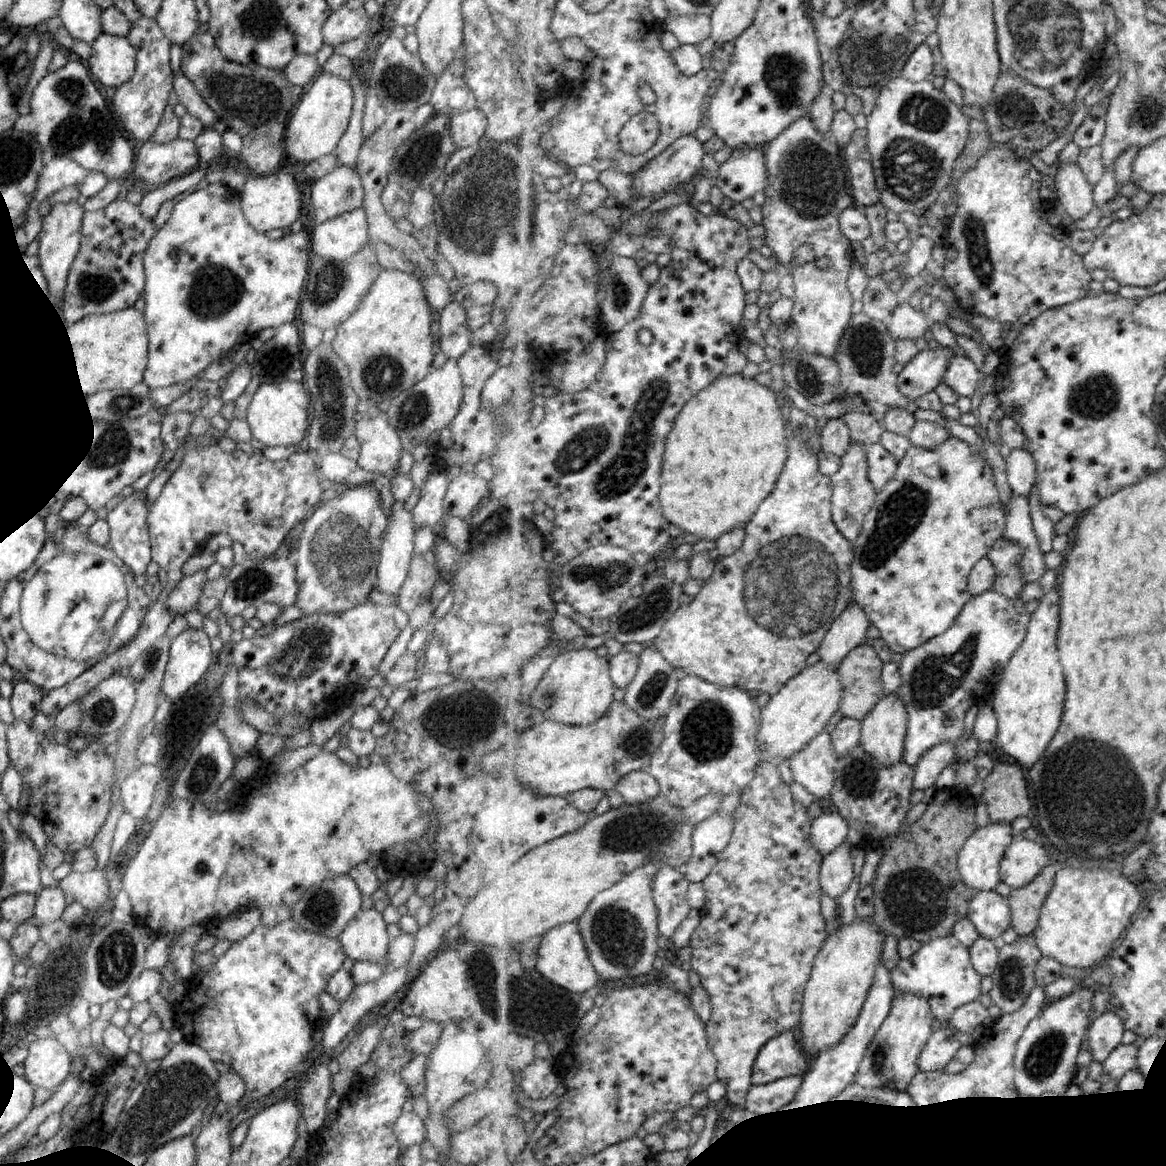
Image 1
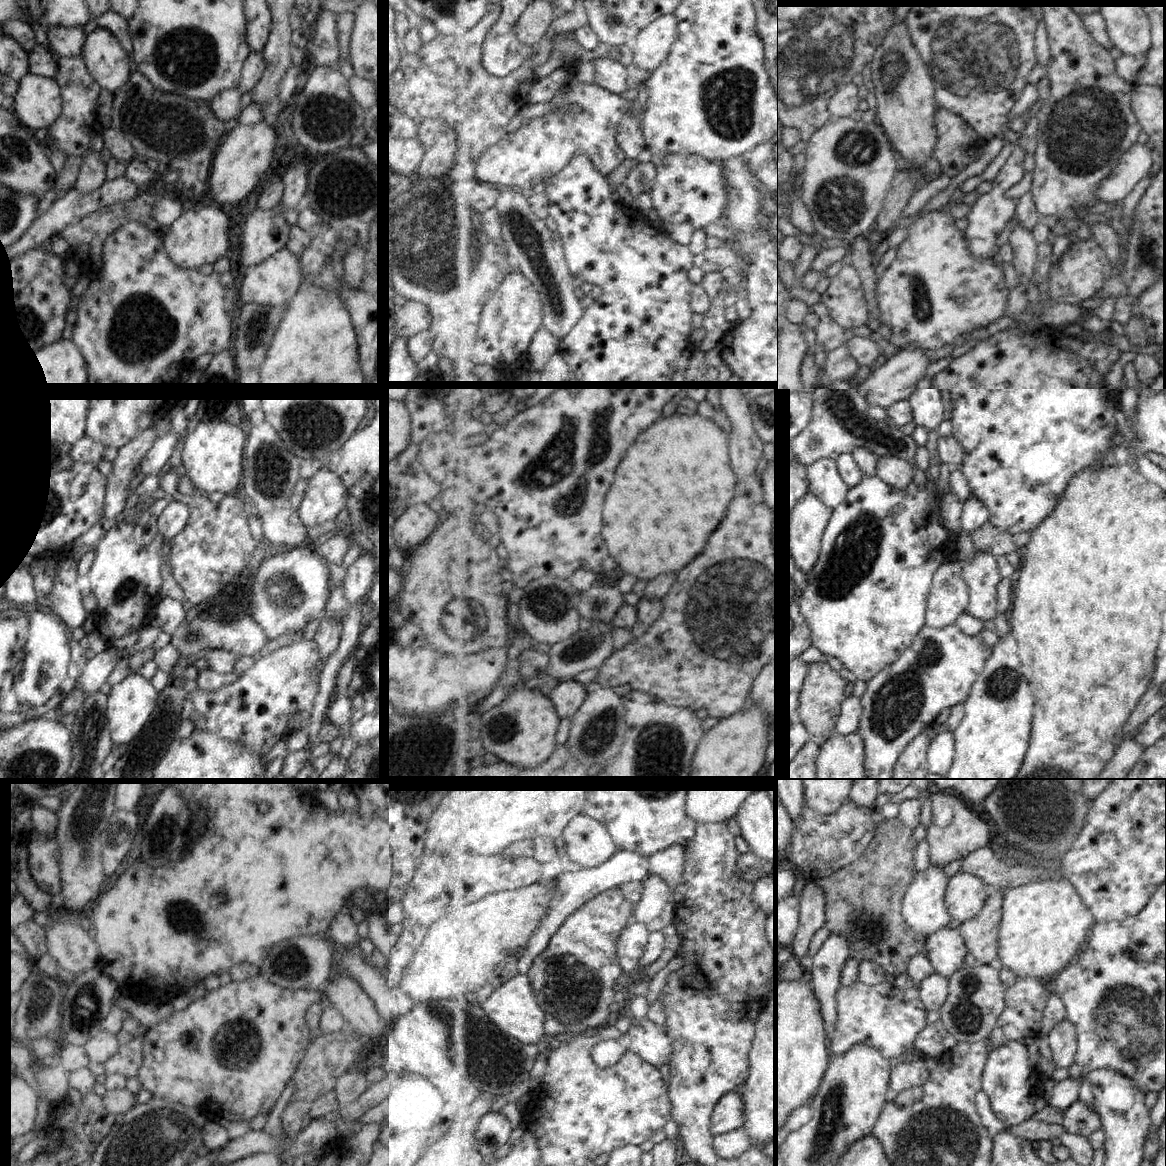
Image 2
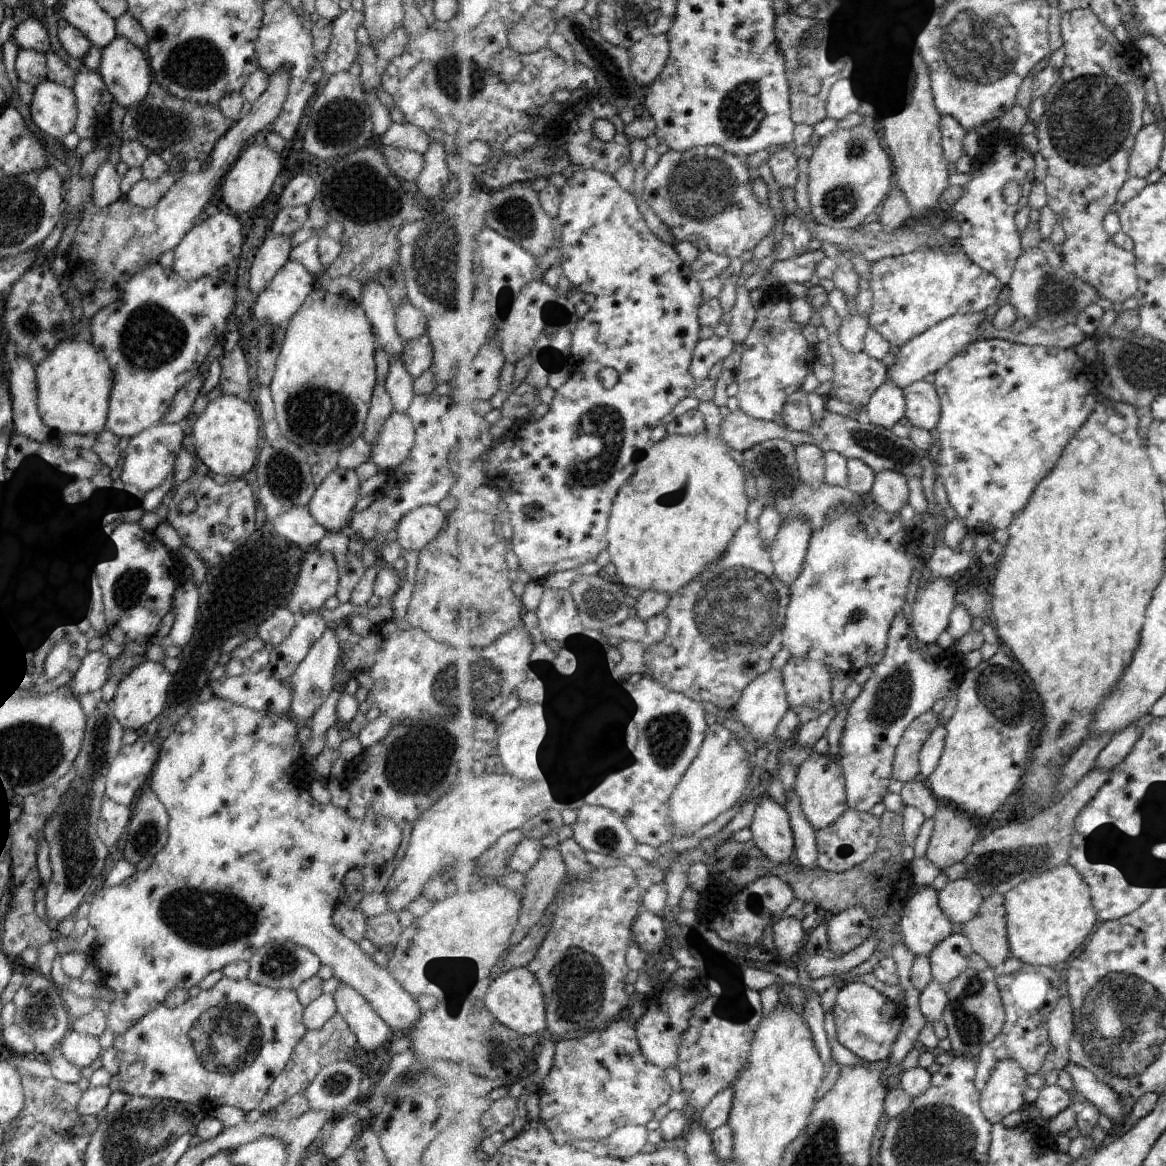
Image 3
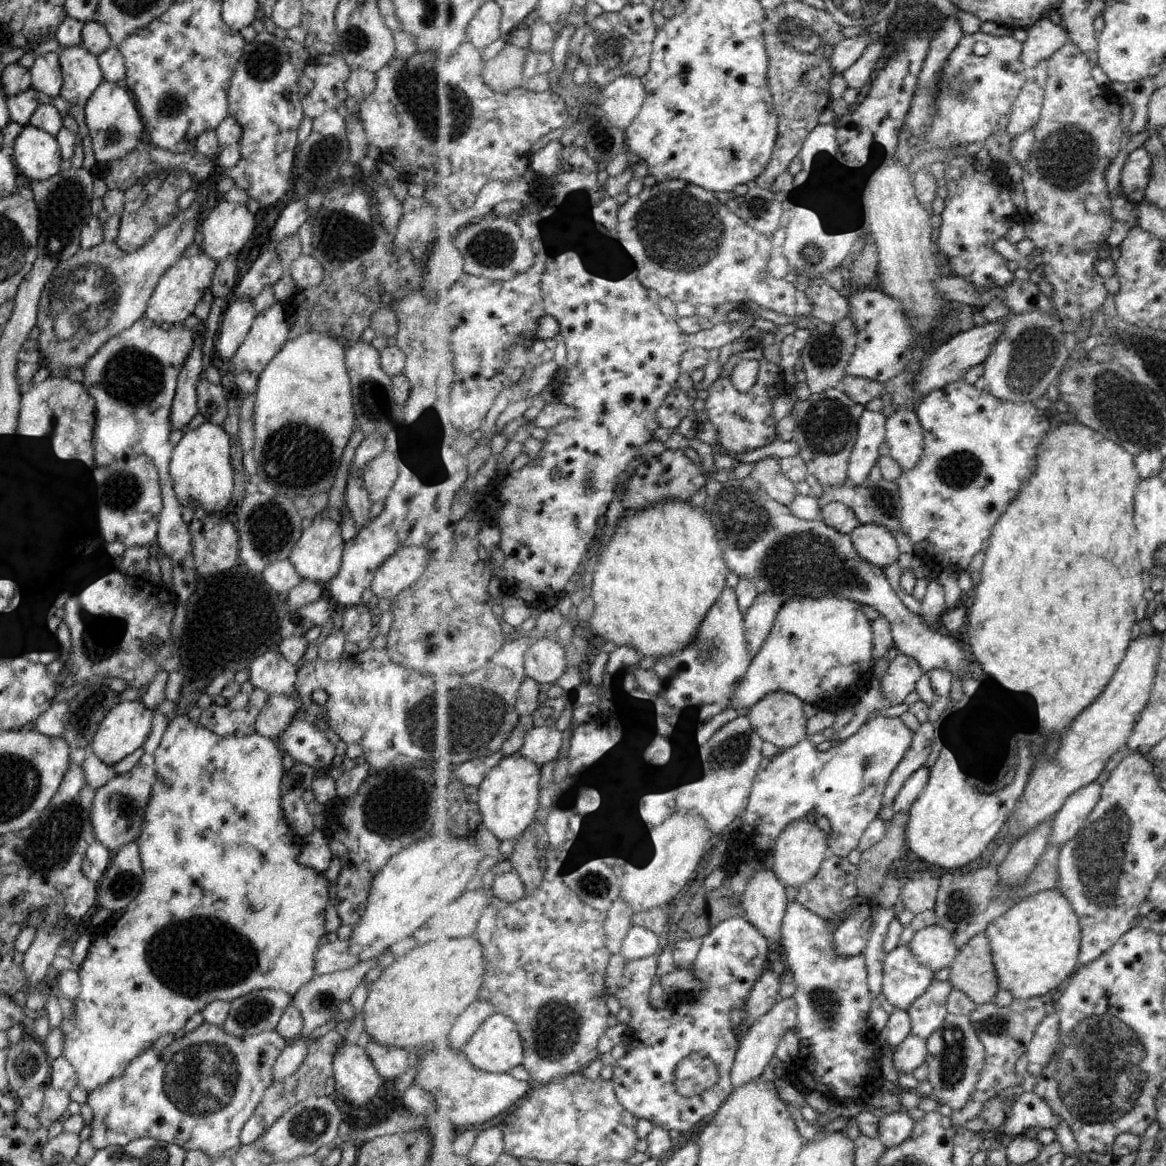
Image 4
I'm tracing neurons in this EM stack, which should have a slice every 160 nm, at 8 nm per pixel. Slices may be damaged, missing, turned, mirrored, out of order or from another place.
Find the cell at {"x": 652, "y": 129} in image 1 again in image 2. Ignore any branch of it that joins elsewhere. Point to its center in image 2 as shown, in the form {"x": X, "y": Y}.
{"x": 546, "y": 476}

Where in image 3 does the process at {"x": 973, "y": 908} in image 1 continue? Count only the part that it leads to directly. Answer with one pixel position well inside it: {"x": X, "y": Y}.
{"x": 952, "y": 959}

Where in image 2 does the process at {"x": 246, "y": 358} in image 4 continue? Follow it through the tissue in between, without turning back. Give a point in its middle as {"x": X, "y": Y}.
{"x": 274, "y": 281}

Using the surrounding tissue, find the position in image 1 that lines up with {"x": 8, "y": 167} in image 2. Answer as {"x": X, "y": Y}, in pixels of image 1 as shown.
{"x": 82, "y": 126}

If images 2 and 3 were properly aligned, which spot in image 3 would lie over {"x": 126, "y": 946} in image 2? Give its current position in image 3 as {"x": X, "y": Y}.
{"x": 115, "y": 940}

